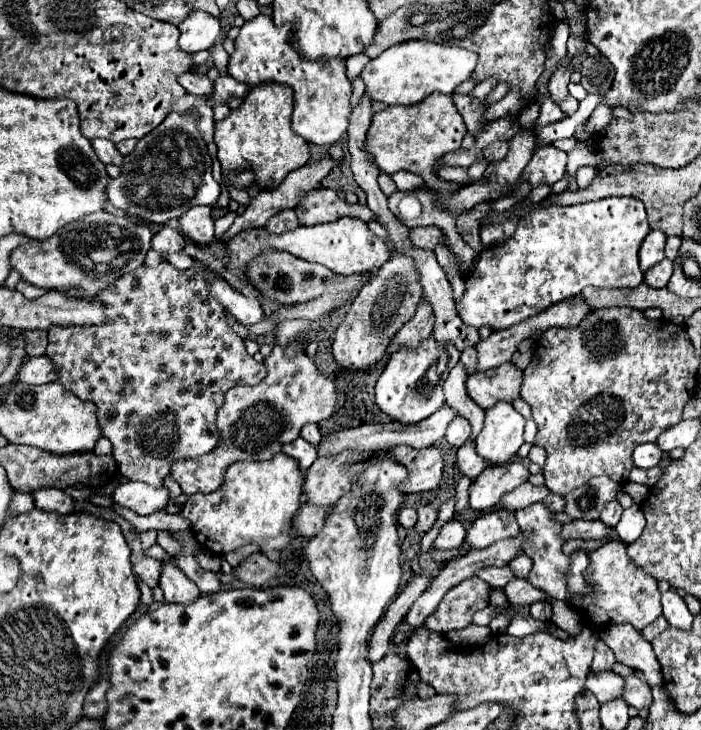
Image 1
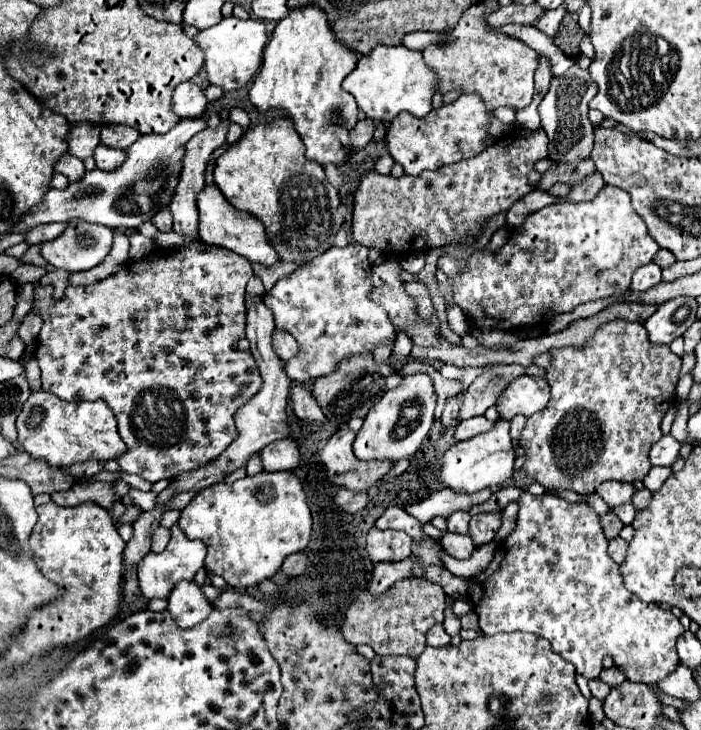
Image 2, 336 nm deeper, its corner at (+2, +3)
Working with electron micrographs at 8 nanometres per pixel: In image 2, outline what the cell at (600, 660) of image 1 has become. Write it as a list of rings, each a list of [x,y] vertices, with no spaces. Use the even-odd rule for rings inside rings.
[[[591,679],[591,681],[589,681],[589,687],[591,687],[593,697],[595,697],[595,699],[599,699],[599,701],[603,701],[603,699],[607,697],[607,693],[611,691],[611,687],[609,687],[609,685],[605,685],[601,679]]]

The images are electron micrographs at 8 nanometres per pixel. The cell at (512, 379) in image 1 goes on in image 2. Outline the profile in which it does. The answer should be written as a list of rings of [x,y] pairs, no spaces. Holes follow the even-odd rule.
[[[523,375],[513,381],[497,401],[501,419],[513,419],[515,415],[531,417],[533,413],[545,409],[549,403],[549,385],[541,377]]]

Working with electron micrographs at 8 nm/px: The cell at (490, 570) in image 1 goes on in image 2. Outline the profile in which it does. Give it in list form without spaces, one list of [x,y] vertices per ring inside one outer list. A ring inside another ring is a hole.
[[[447,531],[441,537],[439,543],[445,549],[445,553],[455,557],[455,559],[469,559],[473,549],[475,549],[475,545],[473,545],[469,535],[457,535],[457,533],[451,533],[451,531]]]

